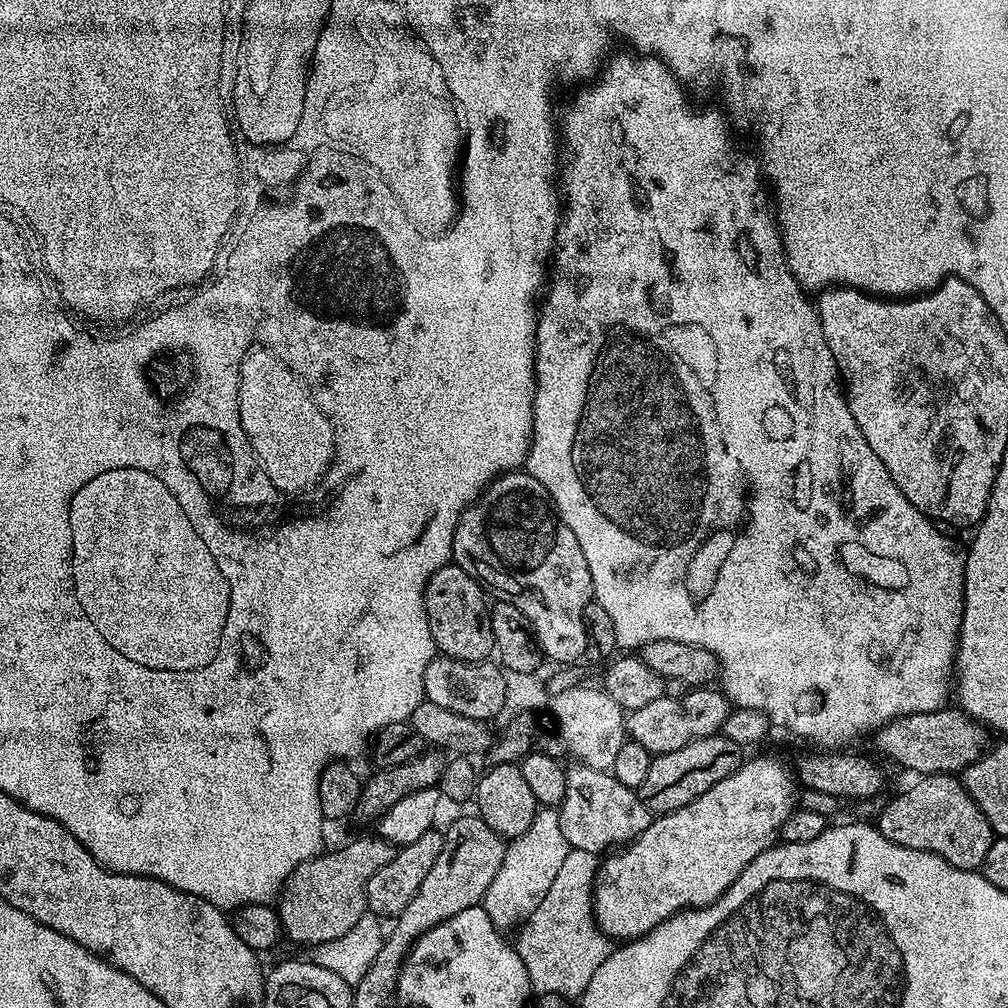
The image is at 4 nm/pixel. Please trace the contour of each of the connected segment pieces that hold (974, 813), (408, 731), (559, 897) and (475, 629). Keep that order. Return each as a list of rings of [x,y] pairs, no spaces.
[[[943,772],[920,776],[905,792],[900,792],[880,812],[878,827],[890,842],[910,850],[926,850],[941,856],[950,866],[967,872],[983,869],[986,850],[990,850],[994,833],[986,816],[970,798],[955,775]]]
[[[424,699],[414,710],[410,723],[387,724],[385,728],[375,733],[370,753],[372,752],[372,756],[377,760],[380,768],[389,768],[395,764],[406,762],[418,753],[425,751],[426,745],[436,750],[443,750],[445,753],[452,752],[448,754],[455,754],[460,758],[483,757],[492,747],[494,739],[494,732],[491,732],[488,727],[489,725],[483,720],[466,718],[466,714],[454,714],[454,710],[446,710],[446,706],[438,706],[435,702]]]
[[[576,848],[569,850],[550,890],[546,890],[546,898],[542,898],[528,919],[519,925],[520,937],[514,940],[514,947],[526,966],[533,993],[581,997],[586,986],[590,986],[590,978],[594,978],[598,966],[602,966],[611,954],[613,941],[600,931],[596,916],[592,913],[597,875],[596,854]]]
[[[449,562],[428,579],[424,591],[426,618],[430,626],[432,641],[436,644],[437,653],[449,656],[455,660],[487,661],[494,652],[494,630],[490,630],[490,604],[484,601],[485,589],[480,581],[475,580],[466,570],[462,570],[454,562]]]

